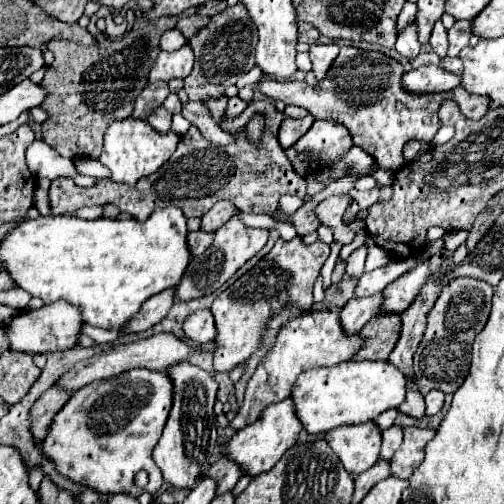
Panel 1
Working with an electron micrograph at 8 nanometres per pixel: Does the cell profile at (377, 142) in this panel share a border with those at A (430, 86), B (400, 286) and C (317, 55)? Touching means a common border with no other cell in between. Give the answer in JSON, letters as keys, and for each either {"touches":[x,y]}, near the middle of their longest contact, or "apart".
{"A":{"touches":[423,94]},"B":"apart","C":{"touches":[331,66]}}

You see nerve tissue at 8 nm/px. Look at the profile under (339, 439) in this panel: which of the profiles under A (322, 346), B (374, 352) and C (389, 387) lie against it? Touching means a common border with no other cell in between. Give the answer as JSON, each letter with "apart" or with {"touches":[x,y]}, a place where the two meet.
{"A":"apart","B":"apart","C":{"touches":[347,425]}}

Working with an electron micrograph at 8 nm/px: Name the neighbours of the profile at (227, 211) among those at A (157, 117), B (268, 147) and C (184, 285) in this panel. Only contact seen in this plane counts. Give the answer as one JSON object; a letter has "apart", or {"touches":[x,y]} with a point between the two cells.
{"A":"apart","B":{"touches":[218,201]},"C":{"touches":[224,223]}}

